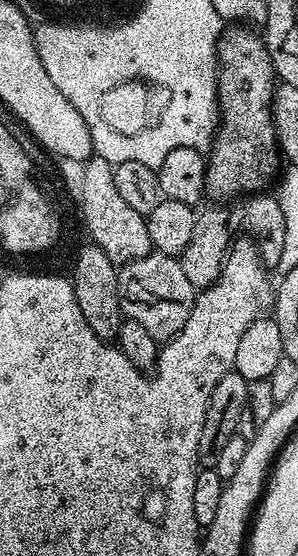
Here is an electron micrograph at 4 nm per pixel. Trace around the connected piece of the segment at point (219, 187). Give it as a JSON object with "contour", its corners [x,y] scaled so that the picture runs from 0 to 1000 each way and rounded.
{"contour":[[[805,41],[782,43],[742,58],[725,99],[725,180],[738,192],[738,214],[705,263],[705,281],[691,290],[685,338],[701,356],[779,354],[789,347],[859,351],[896,342],[886,338],[899,331],[916,331],[943,302],[940,290],[946,291],[933,273],[926,228],[899,232],[899,268],[879,264],[866,254],[872,239],[893,239],[879,236],[872,221],[893,221],[893,174],[913,174],[926,164],[926,122],[913,119],[883,65],[856,50],[822,49]]]}

